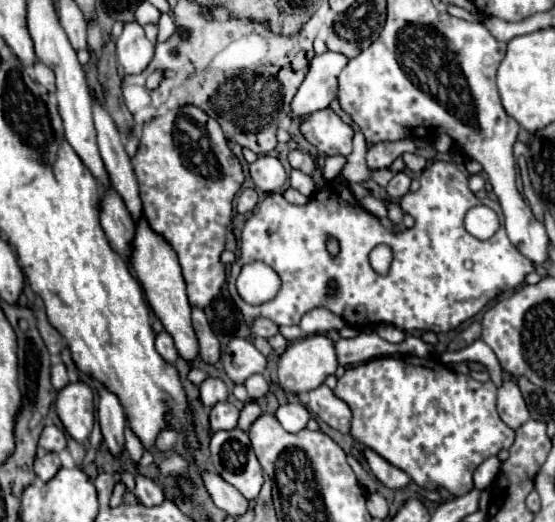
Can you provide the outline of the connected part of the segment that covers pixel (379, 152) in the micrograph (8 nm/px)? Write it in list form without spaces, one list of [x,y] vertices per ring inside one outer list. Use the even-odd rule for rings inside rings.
[[[411,139],[375,143],[375,145],[371,145],[369,151],[367,151],[367,165],[369,165],[371,169],[385,169],[385,167],[389,167],[399,155],[403,155],[405,151],[409,151],[409,153],[415,151],[415,143],[413,143]]]

